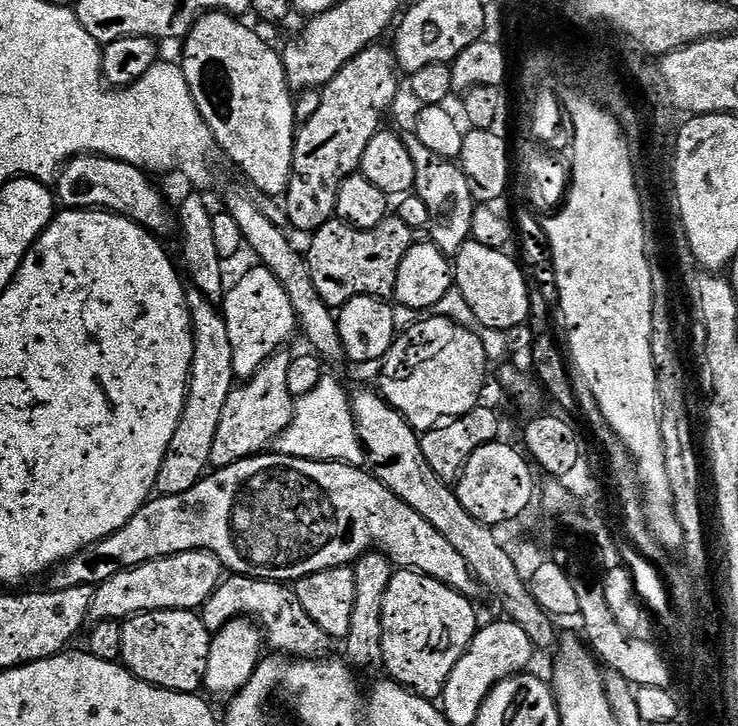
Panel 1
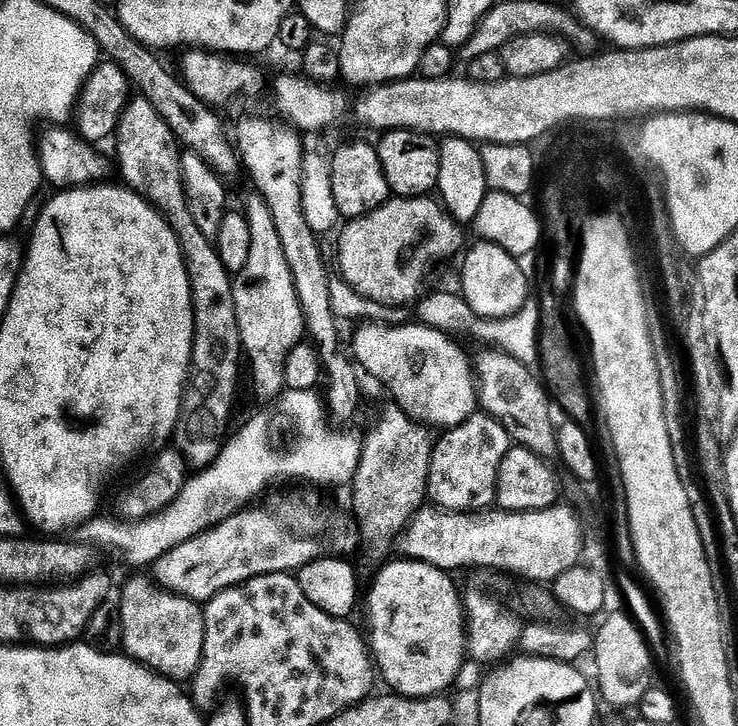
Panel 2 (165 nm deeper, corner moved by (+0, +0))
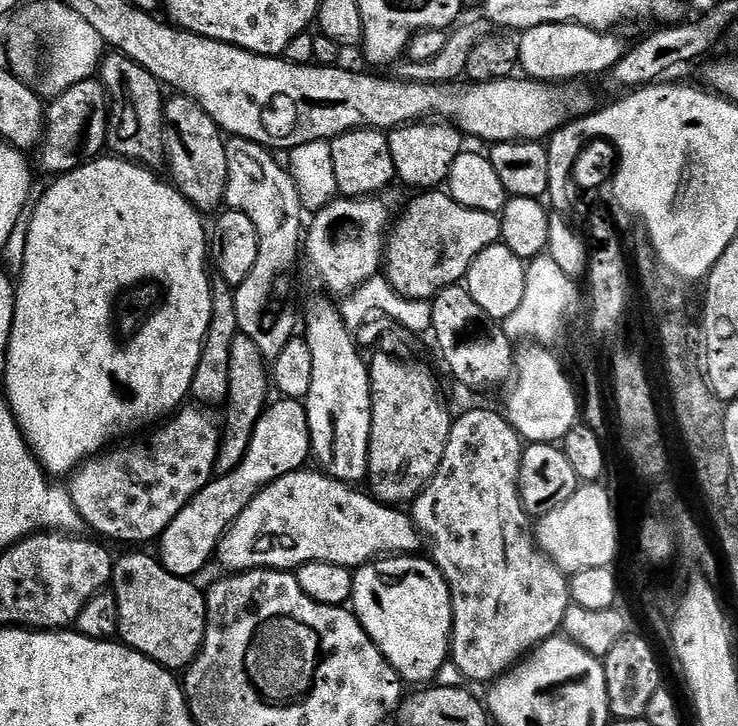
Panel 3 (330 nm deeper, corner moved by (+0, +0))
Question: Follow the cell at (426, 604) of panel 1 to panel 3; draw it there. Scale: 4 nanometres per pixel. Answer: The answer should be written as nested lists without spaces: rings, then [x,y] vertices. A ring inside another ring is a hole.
[[[392,554],[387,558],[377,558],[369,563],[361,564],[359,568],[355,569],[352,578],[352,598],[350,604],[354,609],[356,619],[360,621],[368,637],[376,643],[380,653],[388,659],[389,666],[400,675],[401,681],[408,686],[411,686],[411,684],[416,684],[412,686],[431,685],[435,681],[432,679],[443,670],[444,663],[446,665],[449,663],[452,646],[452,591],[449,590],[448,584],[444,581],[444,576],[441,574],[440,569],[432,563],[431,559],[424,558],[424,560],[419,560],[420,558],[416,554]]]

